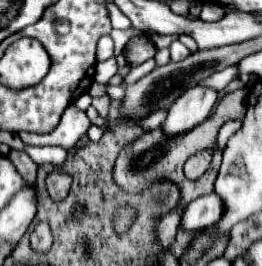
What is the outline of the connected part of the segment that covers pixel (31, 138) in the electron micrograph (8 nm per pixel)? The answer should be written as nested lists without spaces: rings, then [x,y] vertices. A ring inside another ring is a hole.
[[[68,105],[64,111],[60,125],[48,133],[48,135],[36,135],[36,133],[20,133],[20,139],[26,141],[26,145],[58,145],[64,149],[74,149],[76,143],[86,135],[90,127],[90,119],[84,111],[76,109],[76,105]]]

